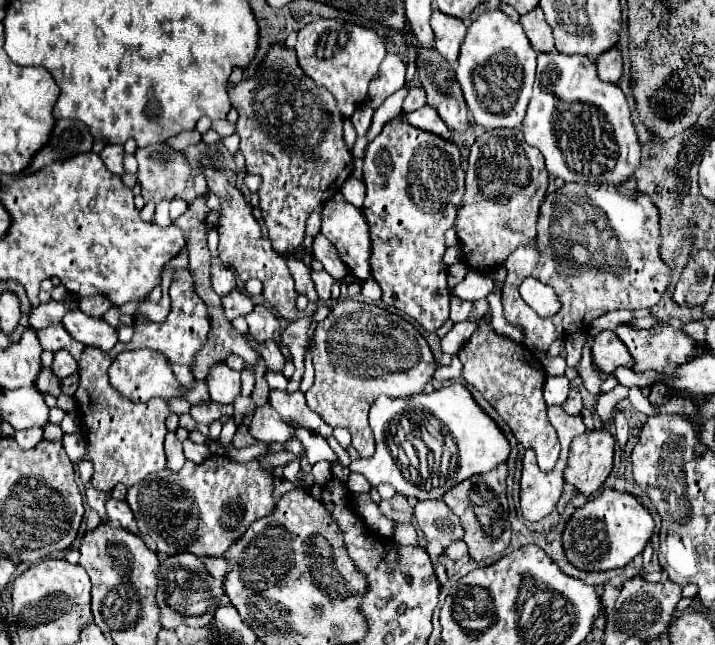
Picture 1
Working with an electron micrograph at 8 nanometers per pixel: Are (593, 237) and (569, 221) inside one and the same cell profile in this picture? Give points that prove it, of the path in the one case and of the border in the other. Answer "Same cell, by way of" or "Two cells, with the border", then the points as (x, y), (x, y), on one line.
Same cell, by way of (581, 232)

